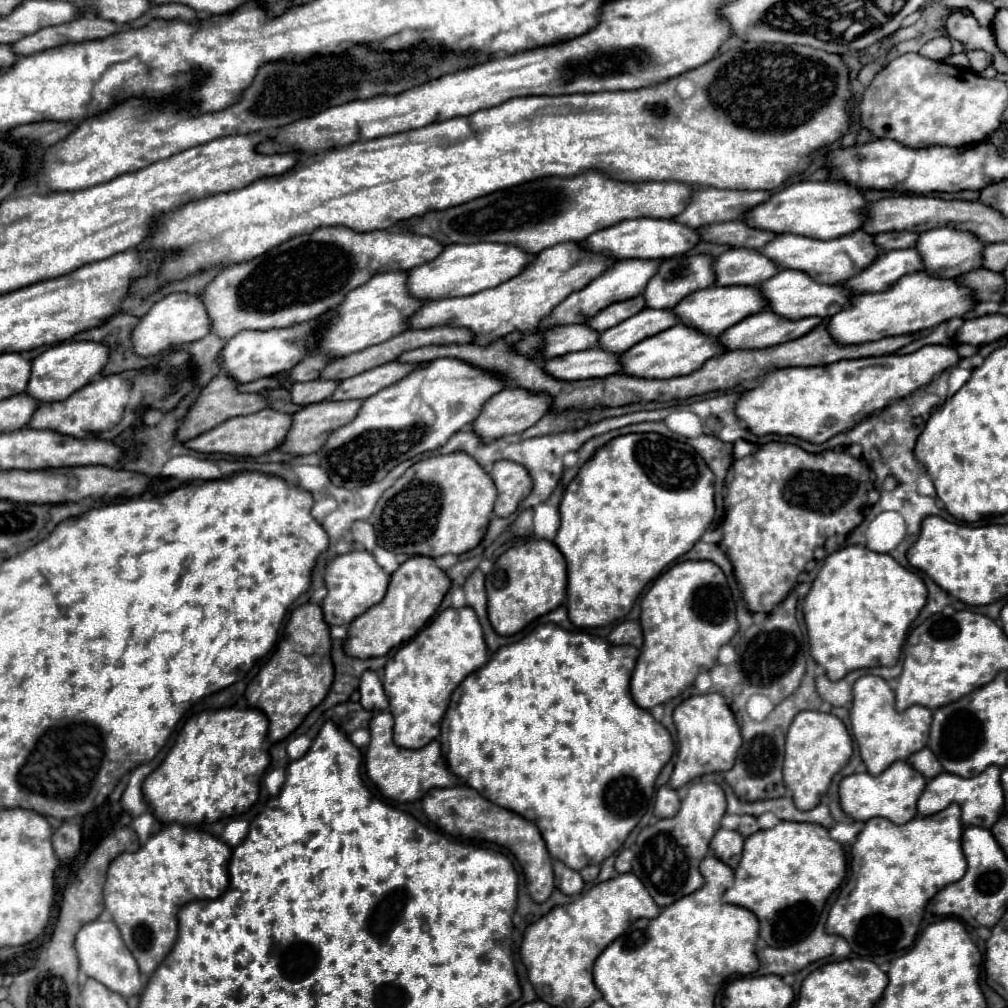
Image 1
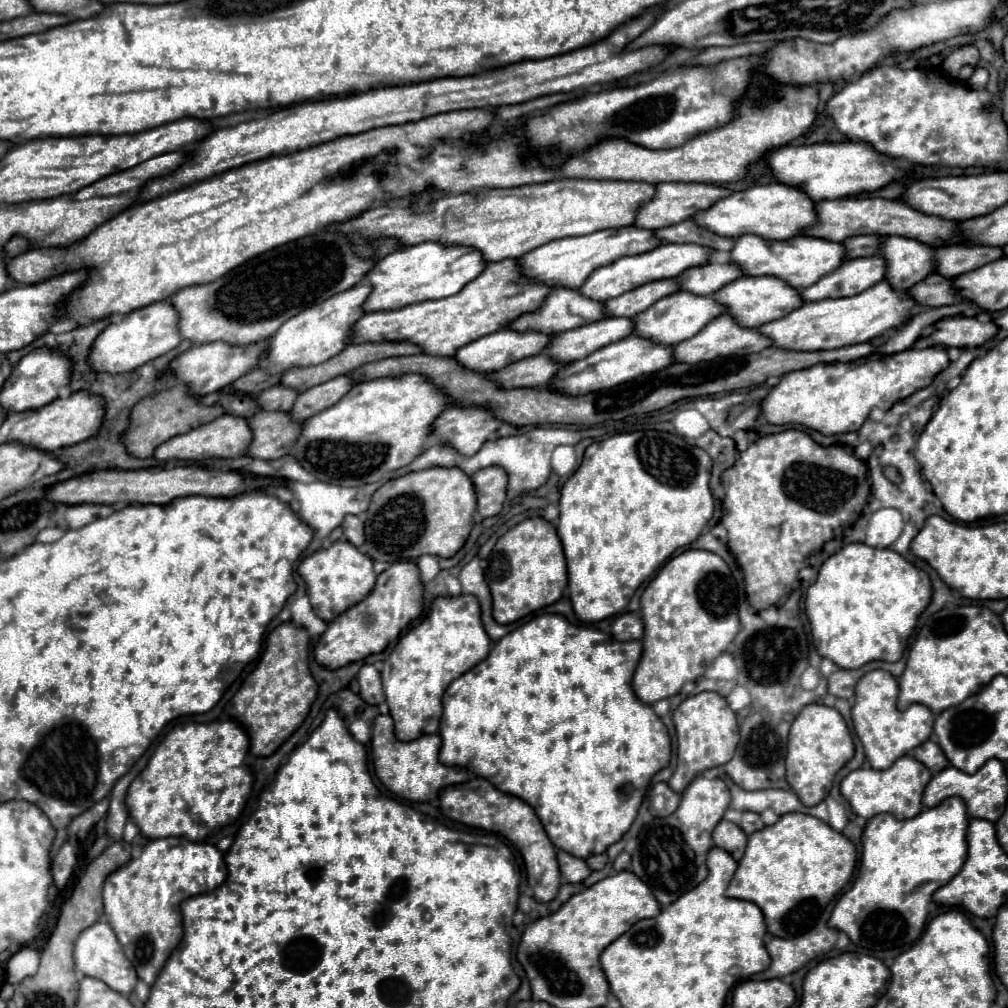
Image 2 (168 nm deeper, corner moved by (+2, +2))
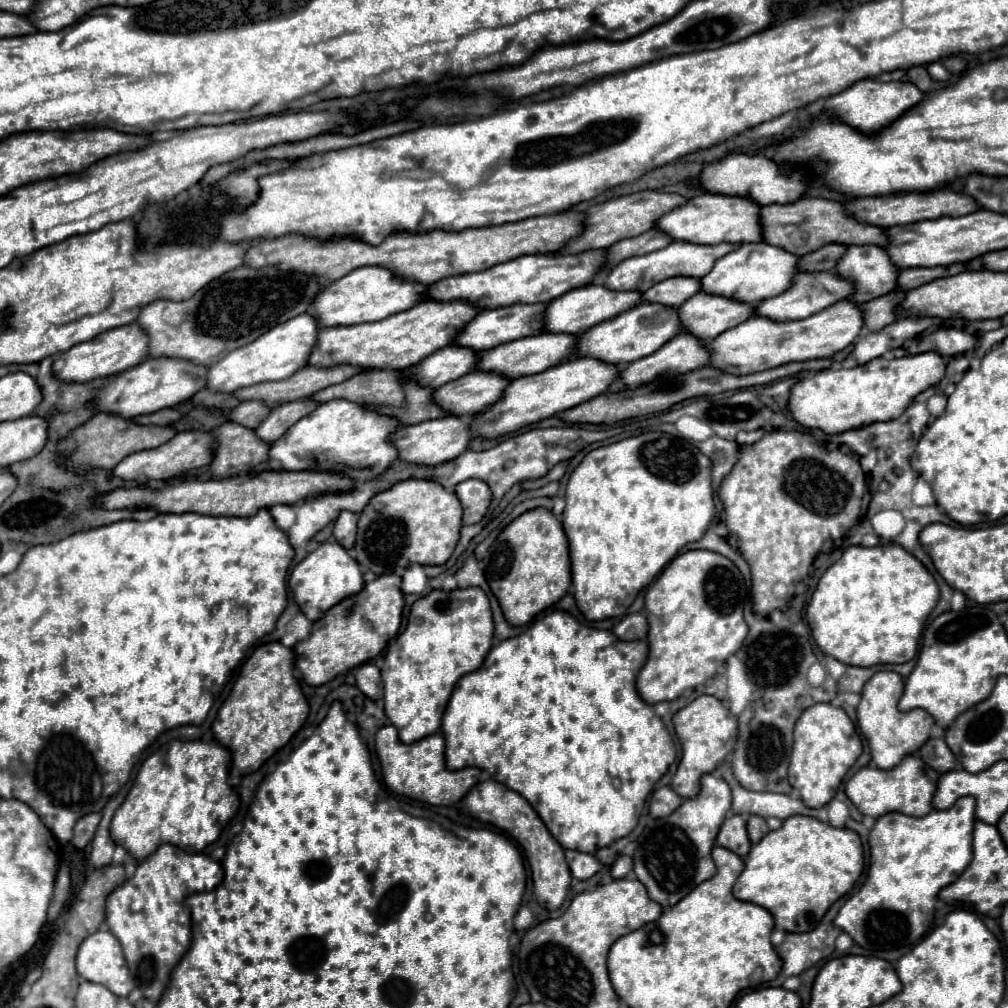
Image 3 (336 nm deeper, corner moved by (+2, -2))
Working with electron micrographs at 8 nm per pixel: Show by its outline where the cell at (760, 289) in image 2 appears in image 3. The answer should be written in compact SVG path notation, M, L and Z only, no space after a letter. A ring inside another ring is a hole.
M698 292L680 308L682 326L702 340L714 340L718 334L756 316L756 306L718 294Z

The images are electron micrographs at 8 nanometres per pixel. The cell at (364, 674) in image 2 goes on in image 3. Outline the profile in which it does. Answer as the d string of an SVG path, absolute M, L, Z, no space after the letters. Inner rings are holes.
M362 664L360 668L356 668L354 676L356 676L358 688L360 688L370 700L380 700L380 698L384 696L380 670L378 670L374 664Z

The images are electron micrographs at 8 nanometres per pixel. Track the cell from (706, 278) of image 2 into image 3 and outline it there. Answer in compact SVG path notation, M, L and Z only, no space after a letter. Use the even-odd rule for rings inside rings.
M676 276L676 278L668 278L668 280L658 282L652 288L648 288L642 294L642 300L644 302L660 302L666 306L680 308L688 298L692 298L700 290L702 290L702 284L698 278Z

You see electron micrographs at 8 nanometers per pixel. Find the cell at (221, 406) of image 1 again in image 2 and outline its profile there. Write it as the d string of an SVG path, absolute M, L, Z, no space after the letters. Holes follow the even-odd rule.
M176 384L170 386L166 390L154 392L146 398L140 398L132 410L130 410L130 418L128 418L128 428L122 434L122 442L126 446L126 452L134 458L150 458L154 448L160 446L162 442L178 436L178 434L186 434L192 428L198 428L202 424L208 424L210 420L222 416L224 410L220 406L200 406L196 402L194 396L186 394L186 386L184 384Z

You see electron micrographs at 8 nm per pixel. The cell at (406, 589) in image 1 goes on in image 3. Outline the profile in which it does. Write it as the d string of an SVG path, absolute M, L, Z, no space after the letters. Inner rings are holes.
M382 574L376 580L368 582L368 592L364 586L362 592L342 600L340 604L330 608L320 620L314 622L310 638L294 646L296 666L300 668L304 680L310 686L326 684L334 676L358 668L360 664L374 660L386 648L386 644L400 630L402 610L406 604L400 584L402 578L398 574Z

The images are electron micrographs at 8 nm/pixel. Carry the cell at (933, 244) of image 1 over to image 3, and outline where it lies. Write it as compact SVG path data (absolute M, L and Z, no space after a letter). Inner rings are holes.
M848 246L836 274L854 280L856 292L850 300L864 304L898 288L900 268L882 246Z

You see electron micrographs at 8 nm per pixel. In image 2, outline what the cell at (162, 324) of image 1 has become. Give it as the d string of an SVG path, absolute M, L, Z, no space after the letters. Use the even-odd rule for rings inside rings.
M156 302L146 308L134 310L124 318L122 322L108 324L92 342L90 352L88 352L88 364L96 372L110 372L110 374L120 374L120 372L130 372L166 352L176 348L180 344L182 336L178 332L178 316L172 304L168 302Z

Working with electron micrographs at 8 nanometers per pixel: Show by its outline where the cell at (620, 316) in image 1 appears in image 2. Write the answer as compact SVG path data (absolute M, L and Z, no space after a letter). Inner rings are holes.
M554 288L548 298L544 298L544 302L528 312L528 314L520 314L520 318L514 318L512 322L508 322L508 330L544 330L544 334L558 334L558 332L566 332L596 320L604 318L604 306L596 300L584 298L578 290L570 290L570 288Z

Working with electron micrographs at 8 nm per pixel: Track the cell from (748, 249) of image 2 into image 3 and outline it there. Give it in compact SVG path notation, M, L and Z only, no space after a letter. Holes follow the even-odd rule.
M744 242L738 244L736 250L720 258L710 274L702 278L702 290L710 294L724 294L748 304L760 304L766 298L786 292L794 284L794 276L800 272L798 264L800 258L780 246L766 242Z

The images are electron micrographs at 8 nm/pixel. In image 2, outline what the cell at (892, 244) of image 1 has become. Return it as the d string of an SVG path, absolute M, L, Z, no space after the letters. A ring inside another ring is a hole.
M856 236L856 238L846 238L846 240L844 240L844 248L846 248L844 258L848 258L848 260L872 256L874 252L878 252L878 236Z

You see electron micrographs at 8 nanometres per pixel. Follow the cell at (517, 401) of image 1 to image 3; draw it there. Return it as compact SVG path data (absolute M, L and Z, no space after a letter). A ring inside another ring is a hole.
M446 416L438 420L426 420L414 426L404 426L404 430L396 432L396 448L400 450L400 460L406 462L420 462L428 466L436 466L448 460L458 458L468 450L468 444L472 440L472 426L462 422L456 416Z

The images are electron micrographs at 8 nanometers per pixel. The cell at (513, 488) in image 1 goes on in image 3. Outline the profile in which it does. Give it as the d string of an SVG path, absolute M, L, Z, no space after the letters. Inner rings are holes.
M470 478L460 482L454 488L456 496L462 502L464 508L464 524L476 524L484 518L484 514L488 512L488 506L492 502L492 490L484 480L478 478Z

